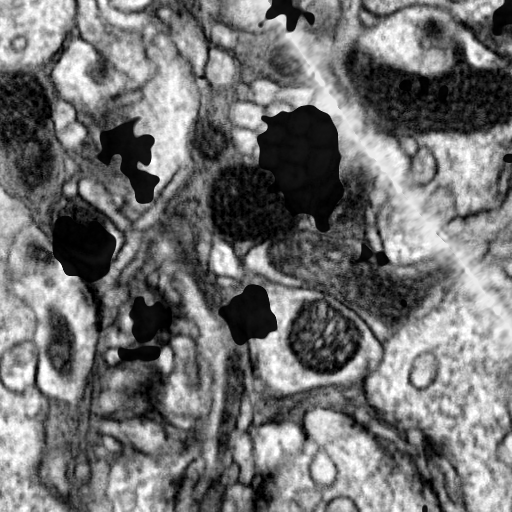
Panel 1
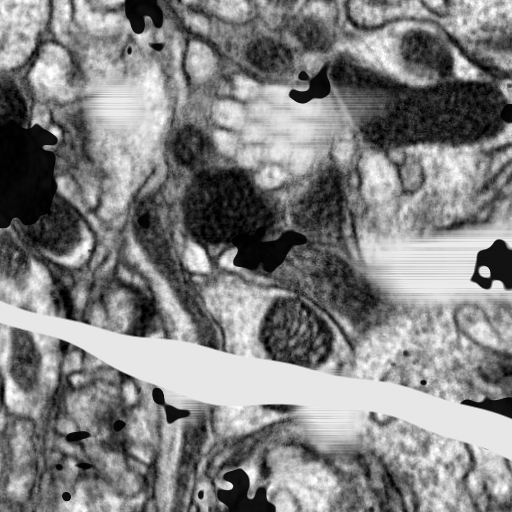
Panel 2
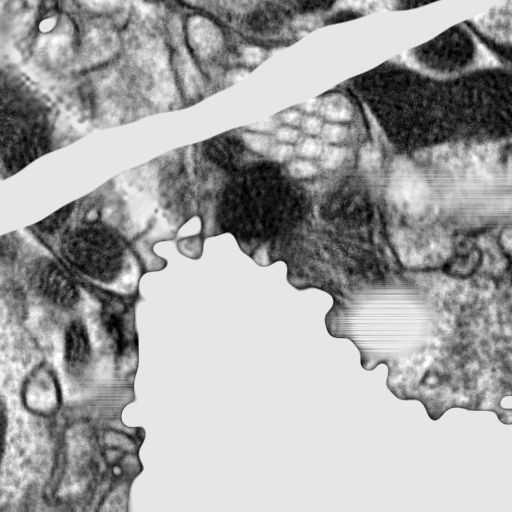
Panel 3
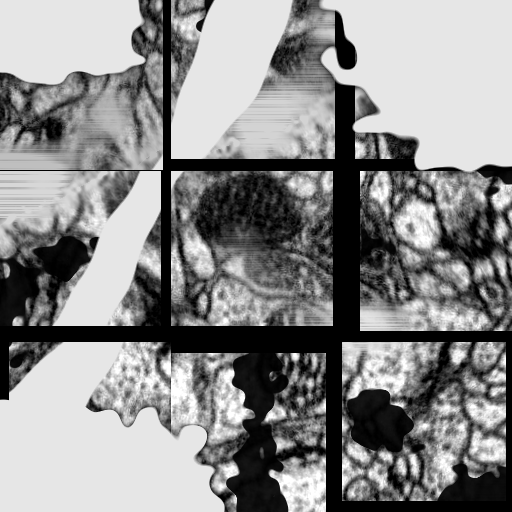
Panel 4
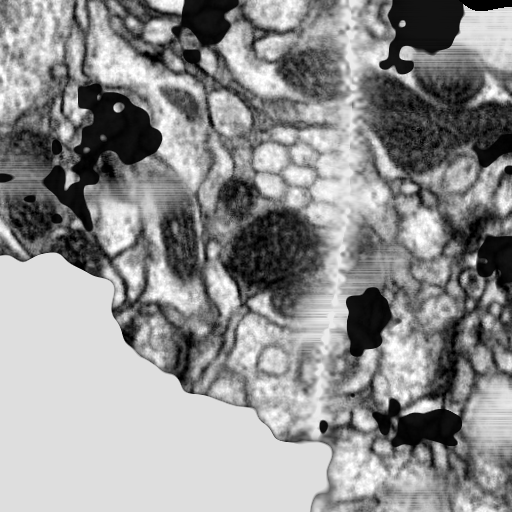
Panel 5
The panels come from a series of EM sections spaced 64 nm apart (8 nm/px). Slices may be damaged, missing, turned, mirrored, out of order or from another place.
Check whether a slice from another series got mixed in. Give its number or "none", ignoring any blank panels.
none

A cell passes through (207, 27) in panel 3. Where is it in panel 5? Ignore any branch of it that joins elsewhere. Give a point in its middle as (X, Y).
(231, 118)

